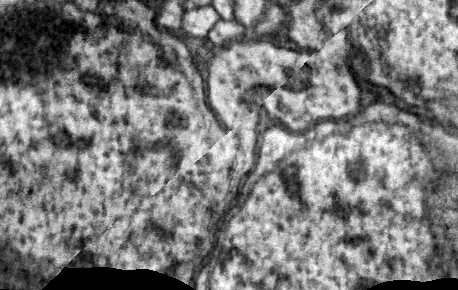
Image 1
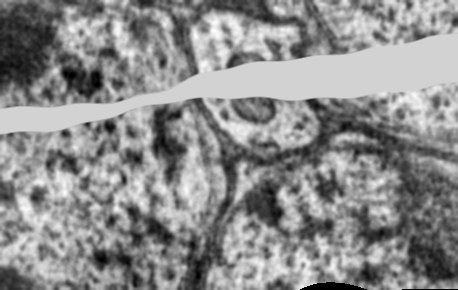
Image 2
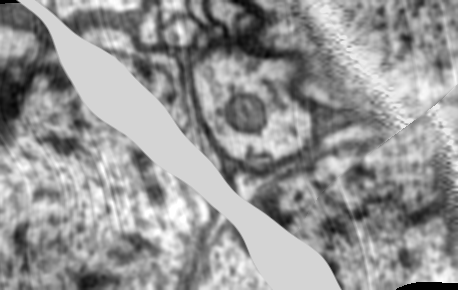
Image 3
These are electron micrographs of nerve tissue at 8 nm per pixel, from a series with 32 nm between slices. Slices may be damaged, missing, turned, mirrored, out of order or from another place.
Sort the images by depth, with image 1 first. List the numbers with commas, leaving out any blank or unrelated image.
1, 2, 3

